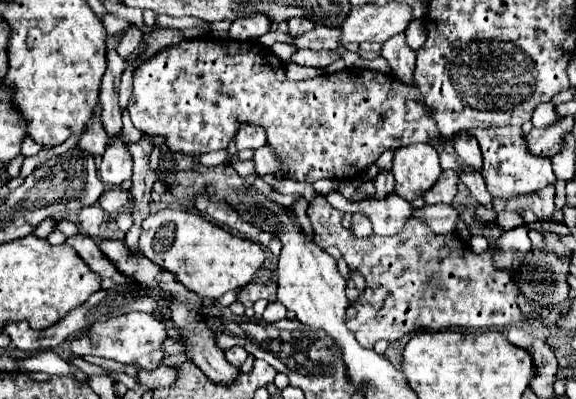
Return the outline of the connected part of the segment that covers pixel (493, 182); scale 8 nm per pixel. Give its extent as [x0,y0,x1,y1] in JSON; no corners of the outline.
[467,128,557,198]

